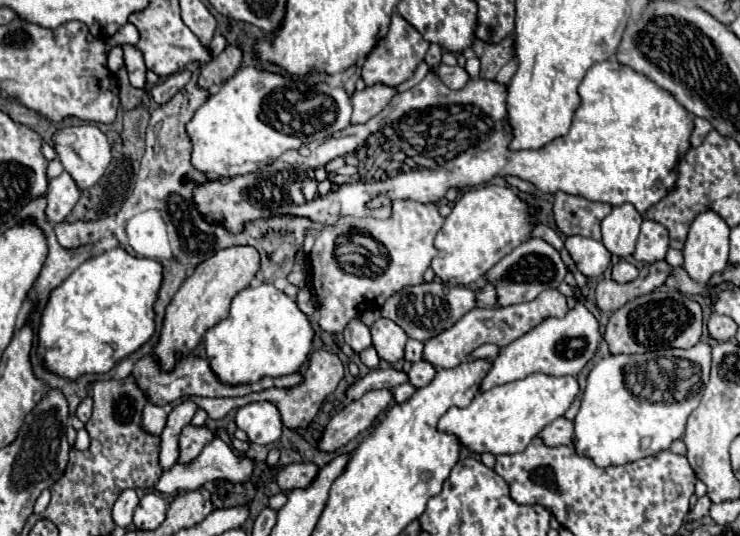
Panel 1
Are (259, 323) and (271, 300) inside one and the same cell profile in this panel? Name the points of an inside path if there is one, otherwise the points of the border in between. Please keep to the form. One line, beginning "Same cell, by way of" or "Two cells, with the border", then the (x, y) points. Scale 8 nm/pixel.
Same cell, by way of (260, 311)

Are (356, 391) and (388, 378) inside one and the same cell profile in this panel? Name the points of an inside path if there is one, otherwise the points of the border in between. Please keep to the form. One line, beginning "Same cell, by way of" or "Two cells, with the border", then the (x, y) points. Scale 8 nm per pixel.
Same cell, by way of (372, 379)

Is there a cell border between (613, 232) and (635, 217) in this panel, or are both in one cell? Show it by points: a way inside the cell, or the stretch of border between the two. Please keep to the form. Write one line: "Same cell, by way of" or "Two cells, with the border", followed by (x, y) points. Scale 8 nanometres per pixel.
Same cell, by way of (624, 224)

